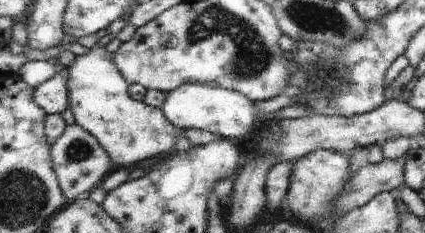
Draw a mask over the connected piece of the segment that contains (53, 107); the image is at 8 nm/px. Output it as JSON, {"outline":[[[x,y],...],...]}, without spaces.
{"outline":[[[64,68],[54,78],[35,88],[34,100],[48,115],[60,115],[66,108],[70,108],[69,69]]]}

